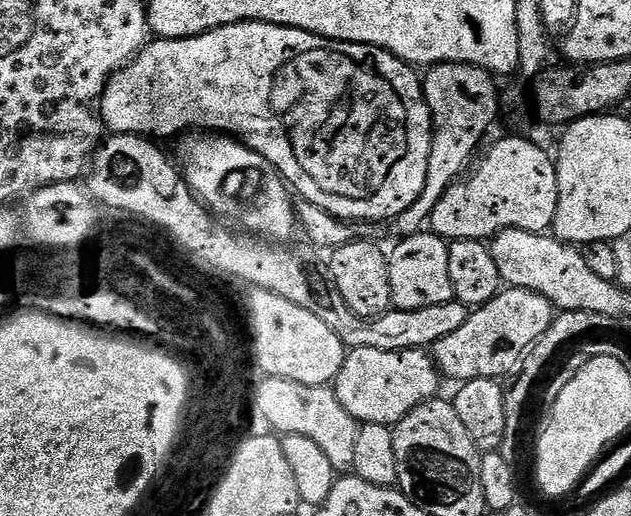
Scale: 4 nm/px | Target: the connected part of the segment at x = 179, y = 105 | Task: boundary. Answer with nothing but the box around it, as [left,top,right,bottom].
[96,22,432,224]

